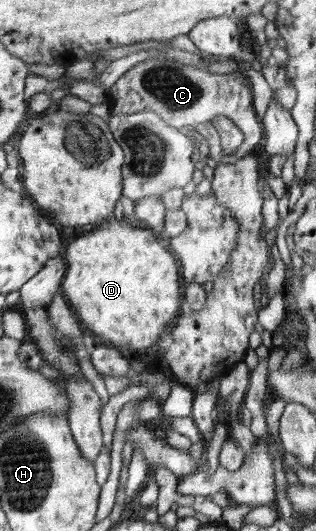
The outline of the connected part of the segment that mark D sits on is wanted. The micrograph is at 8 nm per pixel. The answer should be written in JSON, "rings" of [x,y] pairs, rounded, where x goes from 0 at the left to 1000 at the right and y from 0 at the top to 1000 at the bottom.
{"rings":[[[370,407],[358,418],[339,418],[320,429],[206,461],[199,482],[212,486],[218,512],[209,512],[193,546],[244,605],[275,614],[256,614],[266,625],[301,625],[307,633],[351,644],[342,652],[399,652],[446,659],[497,648],[535,610],[570,595],[573,557],[582,557],[566,512],[570,493],[560,493],[547,473],[535,475],[522,463],[503,460],[497,443],[484,431],[446,422],[405,422]]]}

